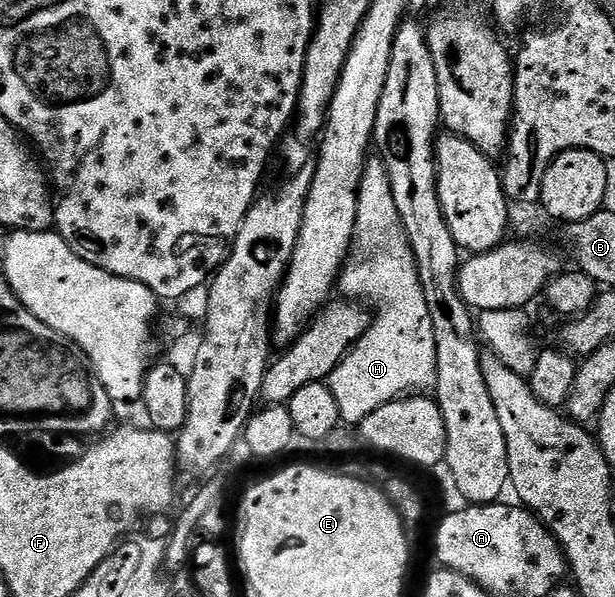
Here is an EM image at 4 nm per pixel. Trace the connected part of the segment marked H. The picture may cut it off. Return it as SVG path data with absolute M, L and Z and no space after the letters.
M378 157L368 158L361 183L358 185L355 236L351 238L349 256L337 285L340 290L343 288L344 298L354 299L375 308L371 325L365 335L361 335L358 343L347 350L347 354L329 378L331 394L333 399L337 399L340 422L344 426L355 427L385 403L397 401L400 397L414 394L416 391L434 390L437 379L437 342L433 340L433 319L429 319L429 303L425 303L425 291L419 282L417 263L403 230L401 215L397 215L397 203L393 203L388 172Z

